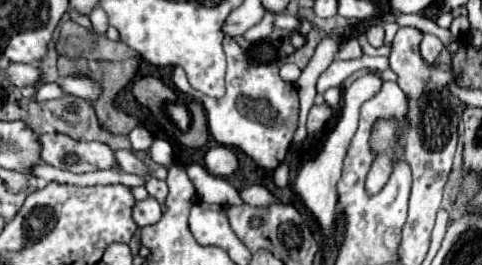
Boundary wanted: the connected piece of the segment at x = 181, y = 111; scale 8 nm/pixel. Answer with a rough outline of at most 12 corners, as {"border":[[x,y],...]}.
{"border":[[169,103],[167,113],[181,131],[189,129],[191,119],[183,105]]}

